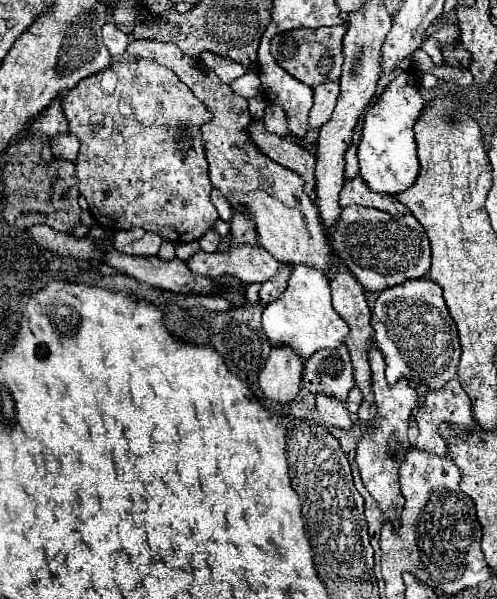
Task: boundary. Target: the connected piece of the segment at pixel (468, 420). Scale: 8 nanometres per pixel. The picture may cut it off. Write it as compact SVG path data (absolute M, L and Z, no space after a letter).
M451 379L443 389L437 389L437 391L429 391L425 395L425 403L419 407L417 411L417 427L419 427L419 437L417 437L417 447L423 449L423 451L429 451L429 453L435 453L435 455L441 455L445 457L447 455L447 443L443 441L443 437L437 433L437 427L443 423L443 421L449 421L453 423L457 429L461 431L471 431L475 427L475 419L471 415L471 399L467 397L467 393L463 391L459 379Z

